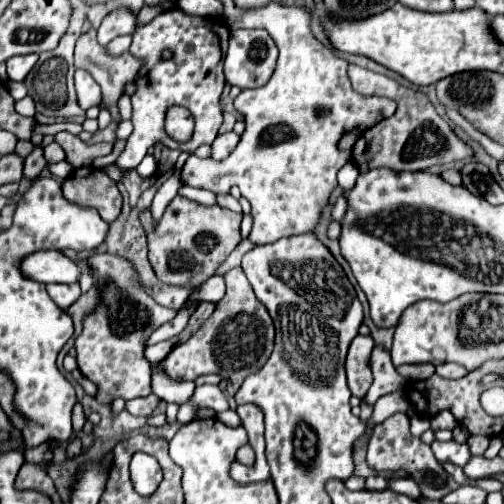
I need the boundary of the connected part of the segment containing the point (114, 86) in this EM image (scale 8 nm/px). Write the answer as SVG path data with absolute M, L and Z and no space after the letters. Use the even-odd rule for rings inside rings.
M96 29L86 31L78 39L76 51L74 51L74 67L90 71L90 75L102 87L104 101L114 121L120 121L116 111L116 101L122 95L124 85L136 77L140 63L142 61L128 51L118 57L108 55L106 49L96 41Z

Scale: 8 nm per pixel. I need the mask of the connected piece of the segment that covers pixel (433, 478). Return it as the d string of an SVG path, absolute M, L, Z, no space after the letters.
M396 413L396 415L388 417L386 421L382 421L382 423L378 423L374 427L370 443L368 443L368 455L366 457L368 457L368 465L372 469L376 469L376 471L404 471L410 477L414 477L416 483L422 489L422 497L426 497L426 499L442 499L444 495L448 495L450 491L454 491L454 489L460 487L440 467L440 463L432 455L430 445L426 445L420 439L412 437L412 433L410 433L410 421L408 421L406 413Z

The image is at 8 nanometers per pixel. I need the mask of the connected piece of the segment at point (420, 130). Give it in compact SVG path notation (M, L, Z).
M350 65L348 77L352 81L352 89L362 95L380 95L394 99L398 103L398 109L392 117L380 121L372 129L364 131L360 139L354 145L352 159L358 165L360 171L368 171L372 167L388 167L394 171L424 171L430 167L440 167L444 163L460 161L466 157L472 157L474 151L468 143L464 143L450 125L436 113L428 97L420 91L412 91L408 87L398 85L394 79L372 73L364 67Z

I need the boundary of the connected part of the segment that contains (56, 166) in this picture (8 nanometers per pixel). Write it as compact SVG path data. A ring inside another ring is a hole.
M58 161L58 163L50 163L50 165L48 165L48 171L50 171L54 177L62 177L62 179L66 179L72 169L74 169L74 167L72 167L68 161Z

